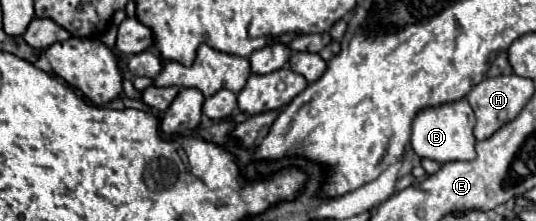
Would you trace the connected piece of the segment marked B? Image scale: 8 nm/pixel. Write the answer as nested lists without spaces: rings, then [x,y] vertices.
[[[465,98],[447,102],[441,106],[431,106],[421,110],[411,128],[411,146],[421,158],[431,158],[441,164],[455,162],[455,160],[473,160],[475,158],[475,114]]]

